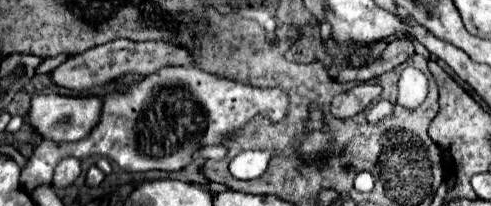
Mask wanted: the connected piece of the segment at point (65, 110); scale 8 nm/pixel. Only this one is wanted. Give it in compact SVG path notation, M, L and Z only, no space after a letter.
M33 94L29 110L29 126L35 134L53 142L77 142L83 140L99 120L101 100L99 98L73 98L57 94Z

